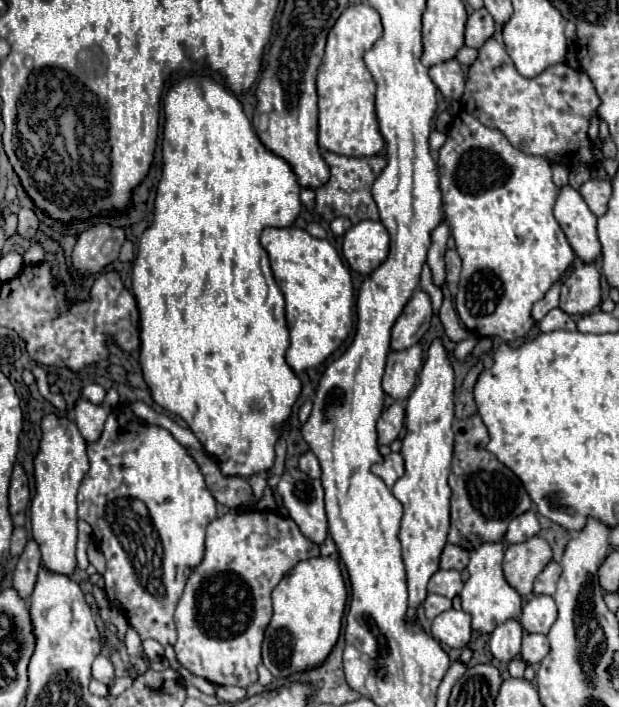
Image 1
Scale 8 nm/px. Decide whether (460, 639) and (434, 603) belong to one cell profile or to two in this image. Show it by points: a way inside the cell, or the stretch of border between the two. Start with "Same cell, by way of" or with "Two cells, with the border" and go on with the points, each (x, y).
Two cells, with the border (432, 621), (434, 621), (434, 618), (436, 618), (438, 614), (441, 614), (442, 612), (445, 612), (446, 610), (450, 610), (450, 608), (453, 608)

